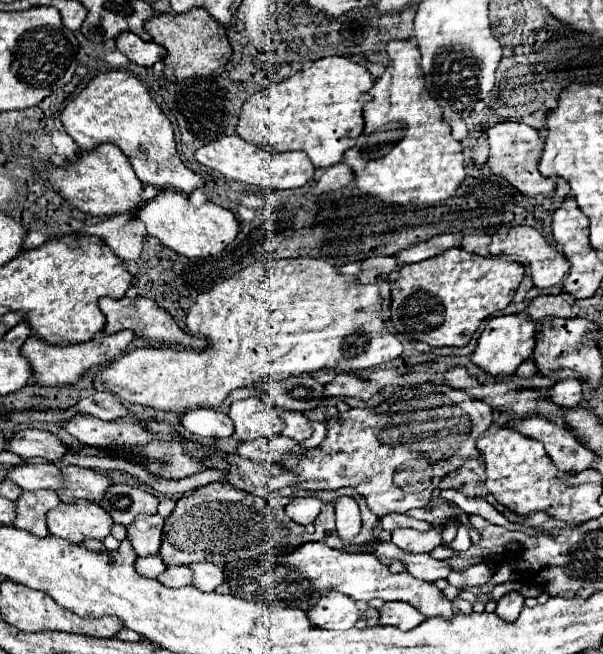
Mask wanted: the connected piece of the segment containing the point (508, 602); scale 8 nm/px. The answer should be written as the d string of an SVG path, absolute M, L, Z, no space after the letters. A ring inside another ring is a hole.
M513 591L513 593L507 593L507 595L497 603L495 613L497 613L501 619L513 623L513 621L519 617L521 609L523 609L523 597L521 597L517 591Z

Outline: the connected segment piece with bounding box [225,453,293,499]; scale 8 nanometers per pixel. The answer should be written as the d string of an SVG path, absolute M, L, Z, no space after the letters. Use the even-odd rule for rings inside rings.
M229 453L225 455L225 459L227 459L225 481L248 493L266 499L275 489L293 488L293 473L283 471L278 464L268 466L267 472L267 465L263 463L259 465L251 459L243 459L237 453ZM274 487L275 489L271 489Z

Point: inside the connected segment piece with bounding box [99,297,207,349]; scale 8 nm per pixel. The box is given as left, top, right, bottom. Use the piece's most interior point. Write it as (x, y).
(142, 315)

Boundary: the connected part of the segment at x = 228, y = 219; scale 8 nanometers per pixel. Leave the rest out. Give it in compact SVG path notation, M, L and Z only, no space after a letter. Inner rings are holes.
M163 189L147 207L137 211L137 217L147 225L149 237L159 239L165 247L191 259L209 257L223 251L239 233L239 221L235 219L233 211L215 203L193 207L187 195L171 189Z

